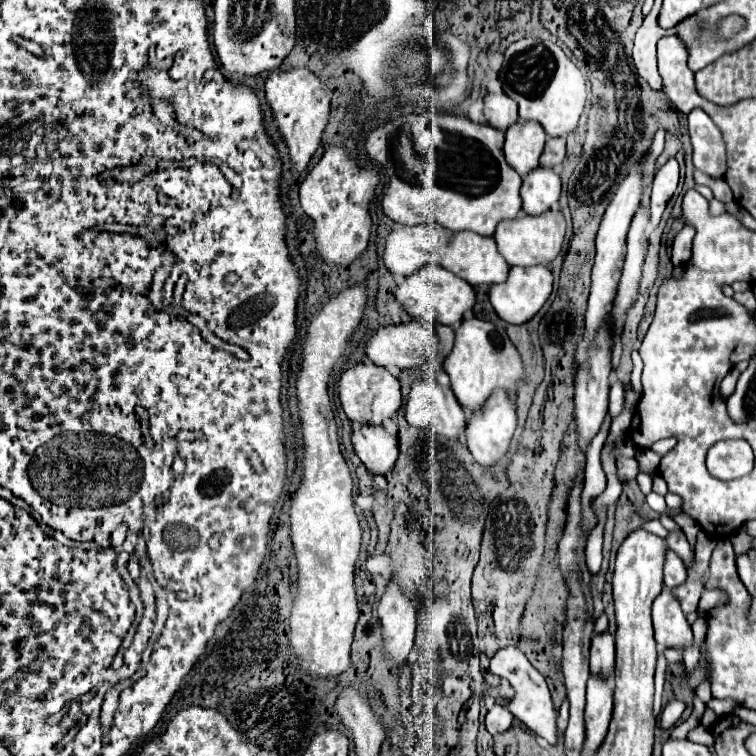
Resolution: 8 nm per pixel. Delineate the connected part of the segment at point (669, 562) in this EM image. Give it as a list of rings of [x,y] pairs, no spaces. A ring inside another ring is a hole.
[[[668,550],[666,562],[664,562],[664,584],[668,588],[674,588],[674,586],[680,586],[682,582],[686,582],[684,562],[672,550]]]

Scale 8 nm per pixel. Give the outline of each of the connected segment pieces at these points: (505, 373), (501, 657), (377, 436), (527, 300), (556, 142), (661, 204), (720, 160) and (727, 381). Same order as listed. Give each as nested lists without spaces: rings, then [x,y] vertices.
[[[466,316],[454,334],[454,346],[444,360],[444,370],[450,376],[452,390],[464,410],[478,410],[494,392],[494,388],[504,388],[508,394],[516,392],[518,384],[522,384],[524,366],[518,350],[514,348],[502,326],[480,320],[476,316]]]
[[[508,646],[508,648],[502,648],[498,650],[492,660],[490,660],[490,668],[488,668],[494,676],[500,676],[504,680],[510,682],[510,686],[514,688],[514,696],[510,700],[510,712],[522,720],[534,734],[546,738],[550,744],[556,744],[558,742],[558,728],[556,728],[556,722],[558,722],[558,714],[554,710],[554,704],[552,704],[552,698],[550,698],[550,690],[546,686],[546,680],[544,676],[528,662],[528,658],[514,646]]]
[[[362,424],[352,432],[356,456],[372,474],[386,474],[398,458],[398,440],[384,426]]]
[[[512,266],[508,272],[508,280],[490,286],[488,298],[494,306],[496,314],[508,322],[508,324],[524,324],[528,322],[548,300],[552,292],[552,272],[546,266],[528,266],[528,268],[516,268]]]
[[[548,138],[544,152],[540,156],[540,166],[558,166],[566,156],[566,140],[564,138]]]
[[[670,158],[654,176],[652,184],[652,198],[650,198],[650,212],[652,212],[652,226],[656,228],[662,212],[666,208],[666,202],[672,198],[678,186],[678,162],[676,158]]]
[[[694,108],[688,114],[688,130],[694,146],[694,166],[708,176],[724,176],[726,146],[720,130],[702,108]]]
[[[732,368],[732,372],[728,372],[728,376],[722,380],[722,386],[720,386],[720,390],[722,390],[722,396],[724,396],[724,400],[734,392],[734,386],[736,386],[736,380],[738,380],[738,376],[740,376],[740,372],[736,370],[736,368]]]

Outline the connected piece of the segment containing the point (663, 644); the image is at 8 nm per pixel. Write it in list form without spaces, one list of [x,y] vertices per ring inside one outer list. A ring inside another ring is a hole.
[[[668,588],[656,598],[652,606],[652,620],[654,620],[654,636],[662,650],[678,648],[684,650],[692,644],[692,628],[686,622],[684,612],[680,610],[678,600],[672,596]]]

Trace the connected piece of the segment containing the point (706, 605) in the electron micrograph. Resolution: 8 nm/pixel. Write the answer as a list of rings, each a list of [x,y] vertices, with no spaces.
[[[704,590],[702,598],[700,598],[700,610],[708,612],[712,606],[716,606],[718,602],[724,602],[726,598],[718,592],[718,590]]]

